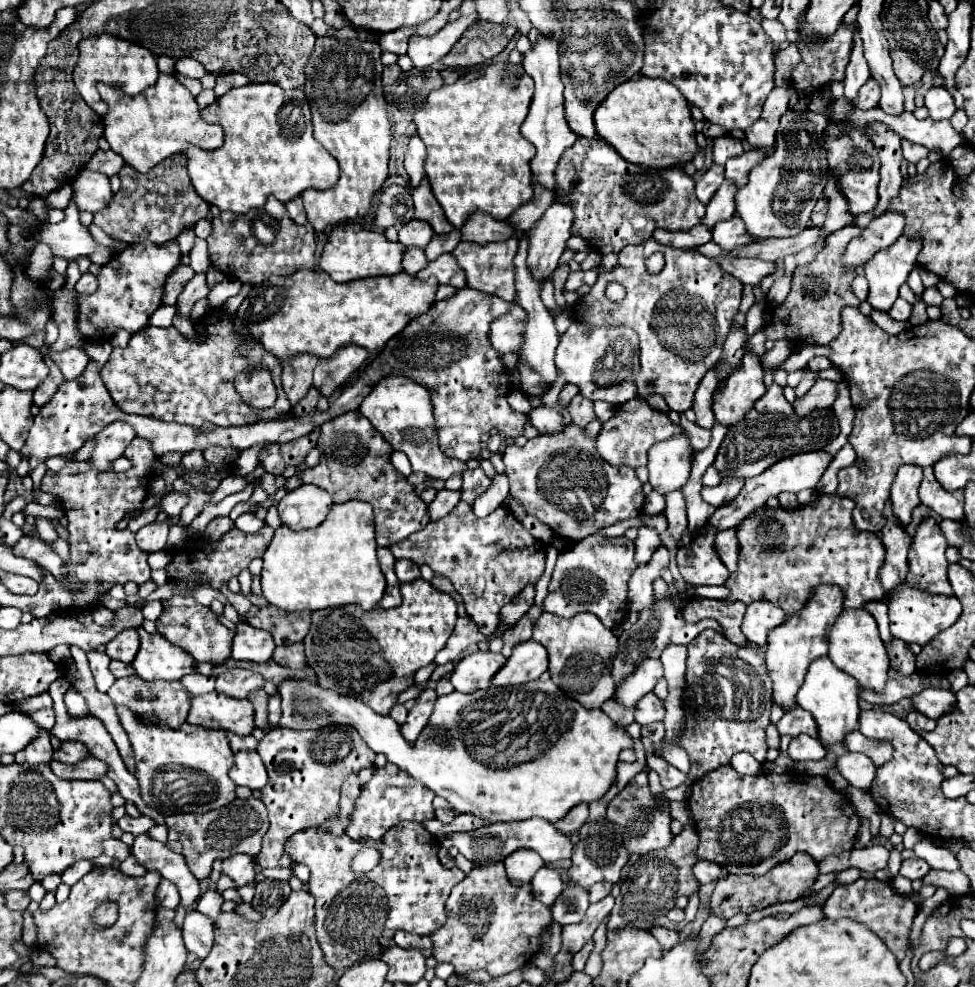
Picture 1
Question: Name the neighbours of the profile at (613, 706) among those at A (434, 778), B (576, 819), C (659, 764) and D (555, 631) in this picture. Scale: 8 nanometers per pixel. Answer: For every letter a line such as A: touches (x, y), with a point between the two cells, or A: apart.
A: touches (611, 719)
B: apart
C: apart
D: touches (605, 701)

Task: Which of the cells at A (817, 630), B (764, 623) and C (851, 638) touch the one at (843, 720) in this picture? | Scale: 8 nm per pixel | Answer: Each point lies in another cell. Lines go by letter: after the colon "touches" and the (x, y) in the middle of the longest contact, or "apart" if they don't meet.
A: touches (804, 676)
B: apart
C: touches (844, 671)

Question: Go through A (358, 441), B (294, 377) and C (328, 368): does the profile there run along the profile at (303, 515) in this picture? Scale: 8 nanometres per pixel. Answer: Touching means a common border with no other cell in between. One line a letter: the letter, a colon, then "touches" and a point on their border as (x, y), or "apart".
A: touches (315, 485)
B: apart
C: apart

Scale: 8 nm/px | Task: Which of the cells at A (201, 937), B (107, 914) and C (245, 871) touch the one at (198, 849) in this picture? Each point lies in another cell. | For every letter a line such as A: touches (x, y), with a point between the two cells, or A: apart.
A: apart
B: apart
C: touches (239, 853)

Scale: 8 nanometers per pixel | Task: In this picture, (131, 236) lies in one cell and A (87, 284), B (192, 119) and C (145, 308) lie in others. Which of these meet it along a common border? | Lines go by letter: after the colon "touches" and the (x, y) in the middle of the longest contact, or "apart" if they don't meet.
A: apart
B: touches (153, 166)
C: touches (153, 242)

